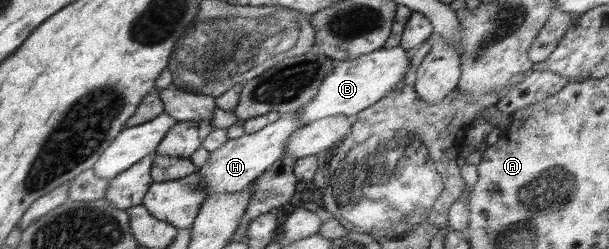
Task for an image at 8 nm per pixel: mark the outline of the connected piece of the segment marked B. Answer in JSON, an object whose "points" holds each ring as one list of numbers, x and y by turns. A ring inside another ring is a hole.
{"points":[[401,45,389,49,383,47,349,61,337,60,333,71,325,75,317,95,309,103,299,107,295,114,299,116,299,122,303,122,303,125,339,114,356,116,392,93,407,75,409,67,411,67,411,58,407,56,407,50]]}

